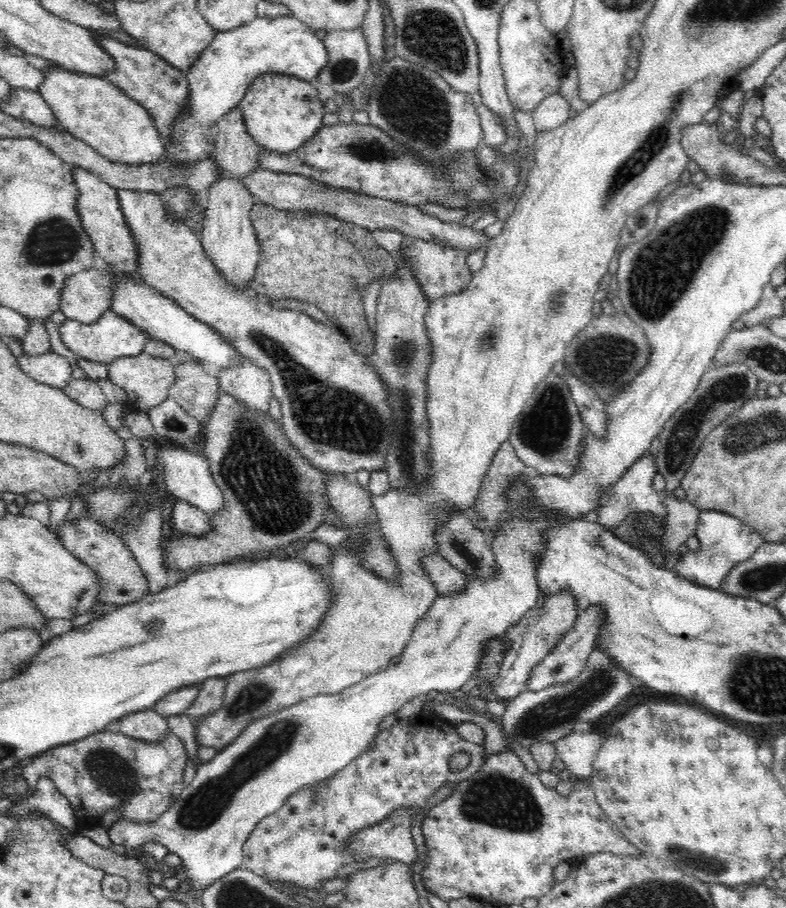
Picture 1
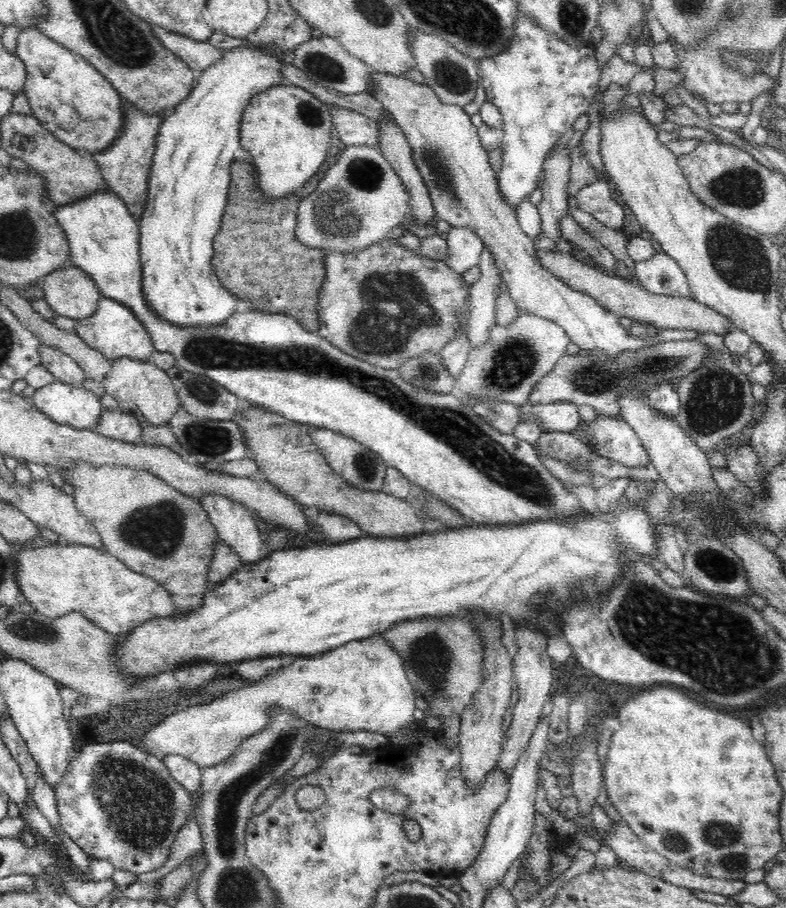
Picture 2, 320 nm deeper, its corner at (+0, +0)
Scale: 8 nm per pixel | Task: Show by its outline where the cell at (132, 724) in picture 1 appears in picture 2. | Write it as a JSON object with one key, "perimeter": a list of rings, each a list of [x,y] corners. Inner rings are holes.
{"perimeter":[[[168,754],[162,759],[172,778],[177,780],[191,794],[192,798],[196,798],[201,792],[202,767],[178,754]]]}

